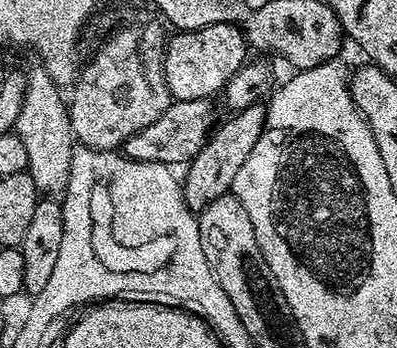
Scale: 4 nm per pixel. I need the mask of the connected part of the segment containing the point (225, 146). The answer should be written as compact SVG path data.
M256 103L232 112L230 116L232 117L228 121L220 120L214 126L201 151L197 151L197 155L186 166L187 174L182 174L183 198L196 215L202 213L203 209L209 207L209 203L213 203L215 199L221 199L221 195L234 190L237 171L241 171L245 159L249 159L249 151L253 151L255 144L265 136L266 104Z

